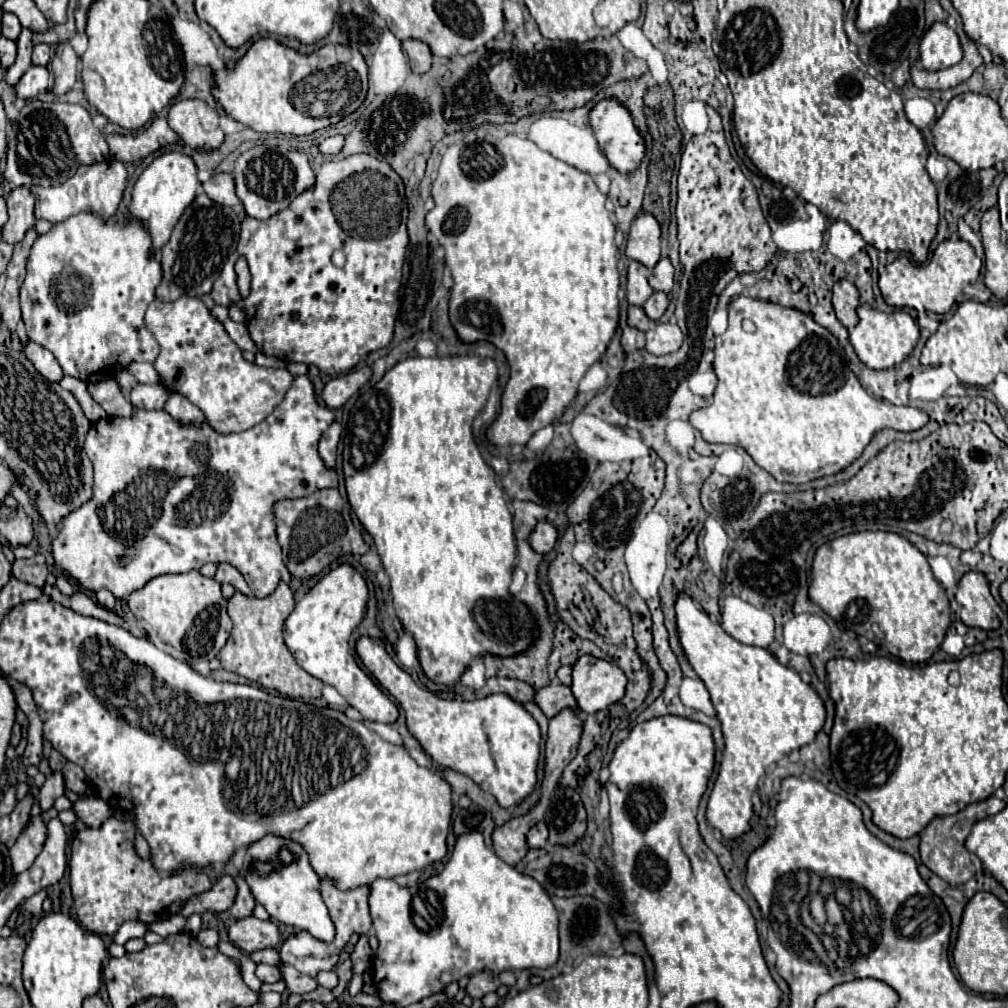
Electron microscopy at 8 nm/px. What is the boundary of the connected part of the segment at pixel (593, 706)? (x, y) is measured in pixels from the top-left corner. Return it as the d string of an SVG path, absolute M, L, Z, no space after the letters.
M583 655L573 665L573 695L583 713L595 713L623 699L627 687L625 673L605 659Z

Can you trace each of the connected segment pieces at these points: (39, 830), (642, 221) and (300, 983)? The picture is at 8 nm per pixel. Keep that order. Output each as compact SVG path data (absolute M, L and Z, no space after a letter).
M31 819L29 827L19 835L17 843L11 847L13 871L23 873L31 867L35 857L41 853L41 847L47 839L47 825L43 819Z
M641 211L631 223L625 253L629 259L635 259L635 261L643 263L645 267L653 269L653 265L661 257L659 241L661 241L661 227L659 227L657 219L651 213Z
M283 965L283 977L285 977L285 981L287 981L287 989L289 989L291 993L299 993L299 995L309 993L309 991L315 991L317 985L319 985L313 977L301 975L297 969L293 969L293 967L289 967L289 965Z

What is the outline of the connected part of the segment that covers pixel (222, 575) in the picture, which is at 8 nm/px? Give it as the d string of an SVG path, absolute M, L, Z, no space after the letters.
M221 563L221 565L219 565L217 575L215 575L215 581L217 581L217 583L229 583L229 585L233 585L237 591L241 591L243 595L253 595L251 589L249 589L249 585L247 585L245 579L241 577L241 573L239 573L235 567L231 567L229 563Z

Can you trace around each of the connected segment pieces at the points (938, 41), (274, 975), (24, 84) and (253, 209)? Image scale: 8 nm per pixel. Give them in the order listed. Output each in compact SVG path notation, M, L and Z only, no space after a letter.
M933 23L919 45L919 59L927 71L941 71L963 59L959 37L945 23Z
M257 965L255 975L263 981L263 983L275 983L281 979L281 973L273 967L273 965Z
M33 65L17 83L17 97L31 101L35 99L41 91L49 91L53 85L51 81L51 73L47 67L37 67Z
M259 145L259 147L253 147L245 153L241 153L241 157L235 161L233 179L237 185L237 197L245 205L247 215L255 217L255 219L269 219L271 215L289 207L289 203L297 195L313 189L315 173L313 173L305 153L301 153L297 149Z

